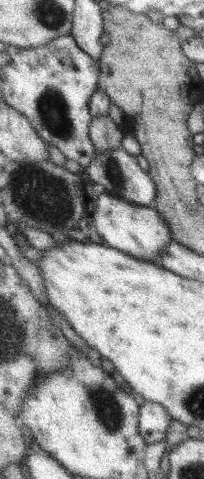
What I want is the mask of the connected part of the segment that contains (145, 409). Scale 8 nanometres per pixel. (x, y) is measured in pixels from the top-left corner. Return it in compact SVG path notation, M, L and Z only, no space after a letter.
M144 400L138 410L138 435L145 444L165 440L166 429L172 420L162 405Z

